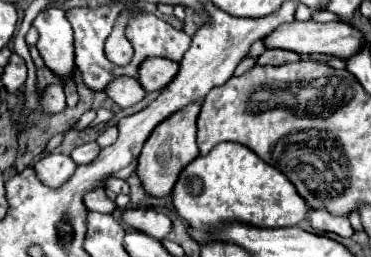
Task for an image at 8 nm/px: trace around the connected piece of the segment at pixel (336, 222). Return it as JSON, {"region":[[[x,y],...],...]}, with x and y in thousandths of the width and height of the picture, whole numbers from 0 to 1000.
{"region":[[[833,821],[833,860],[844,875],[849,899],[865,907],[908,907],[914,922],[946,922],[951,914],[951,883],[941,868],[935,844],[914,844],[914,837],[892,837],[887,821]]]}

